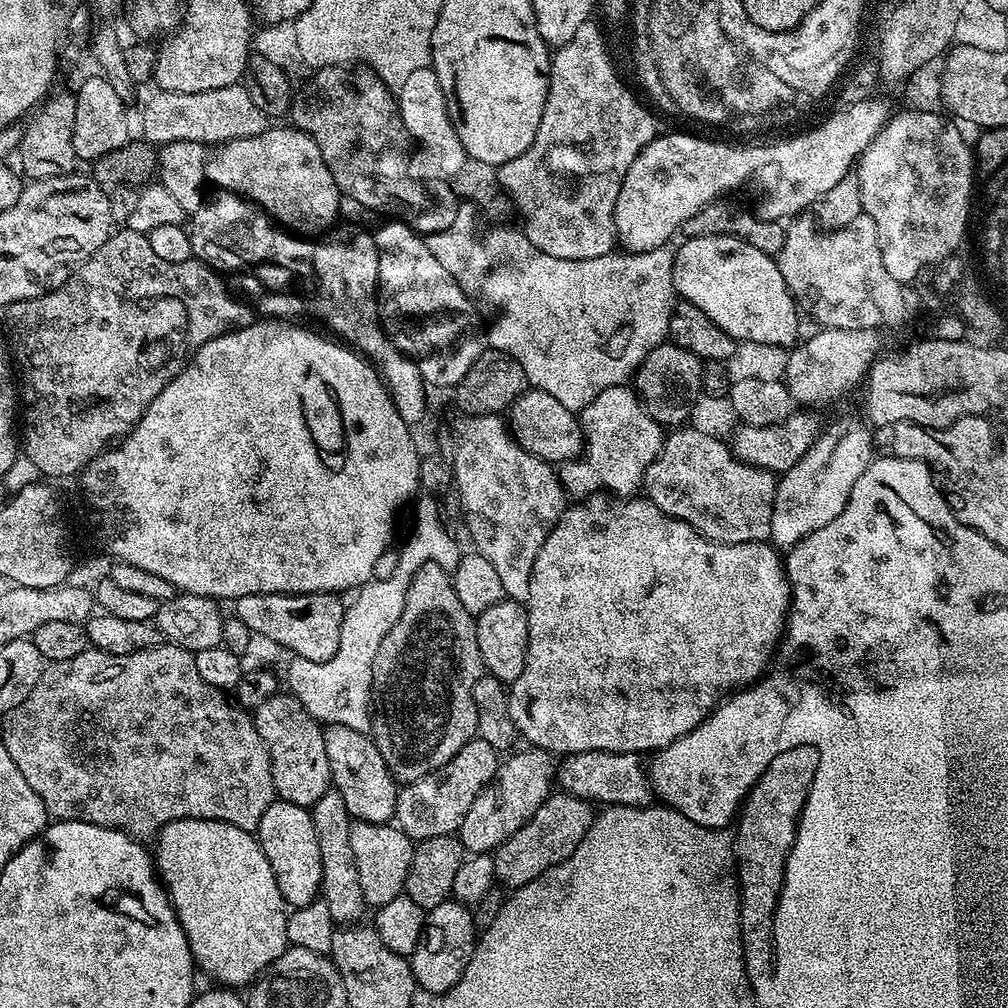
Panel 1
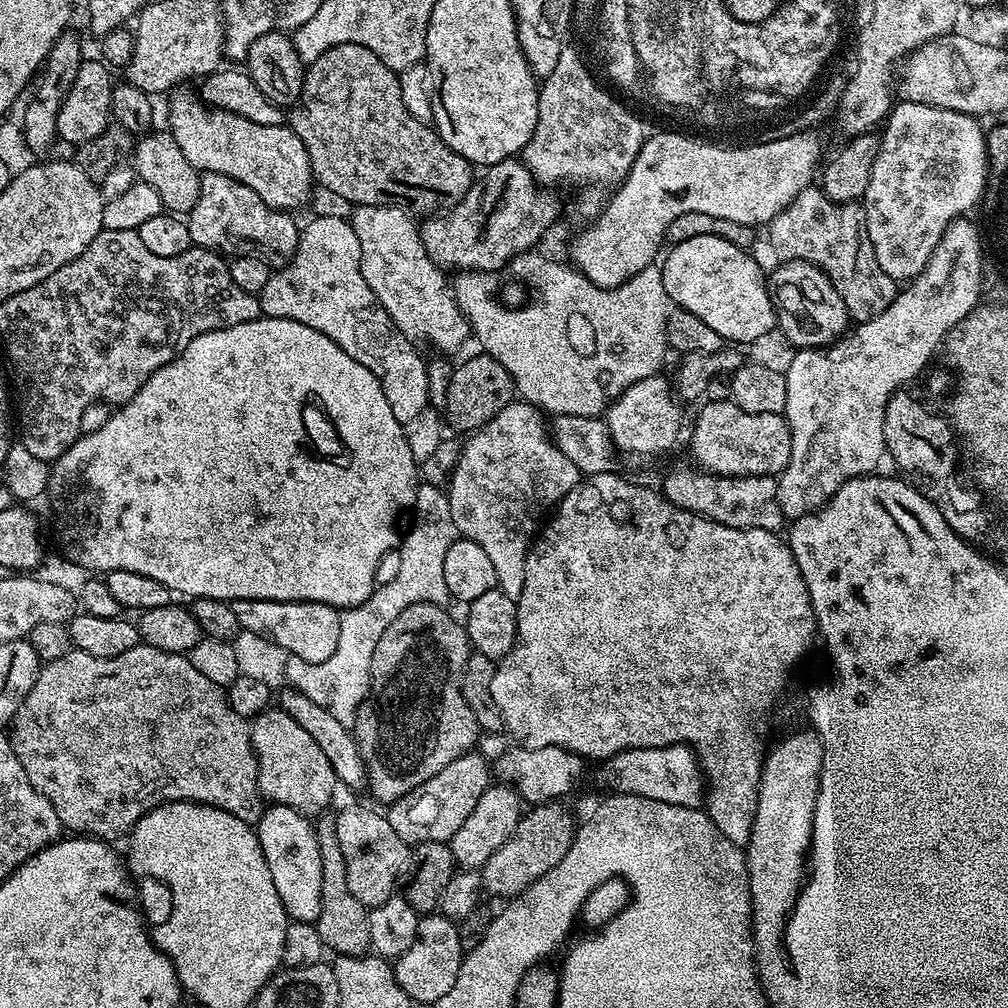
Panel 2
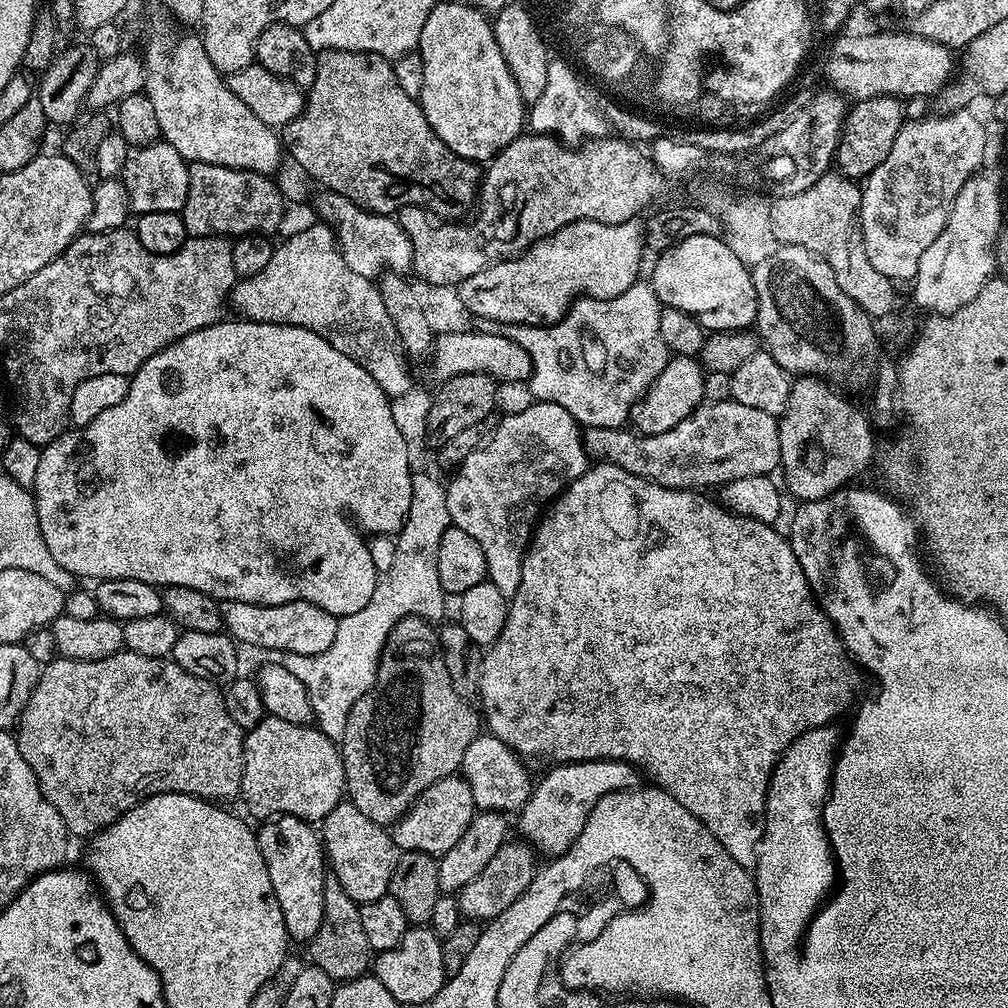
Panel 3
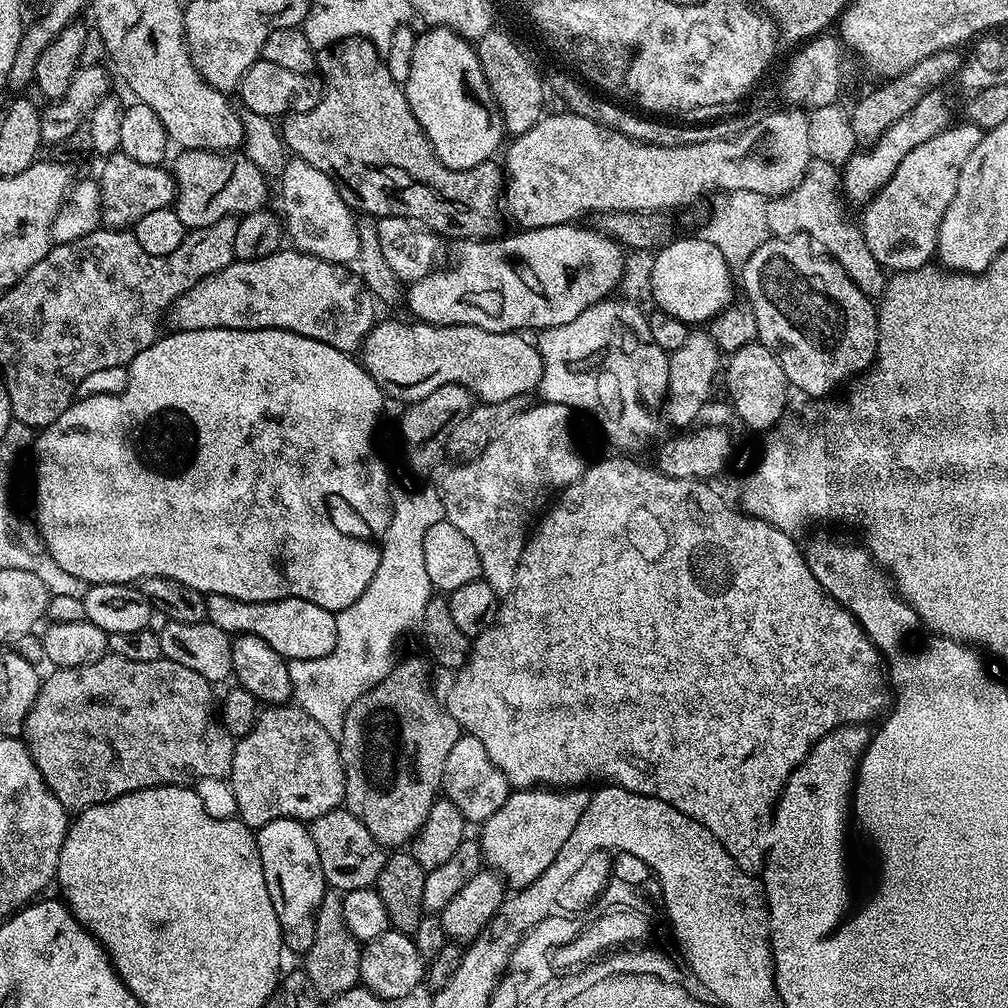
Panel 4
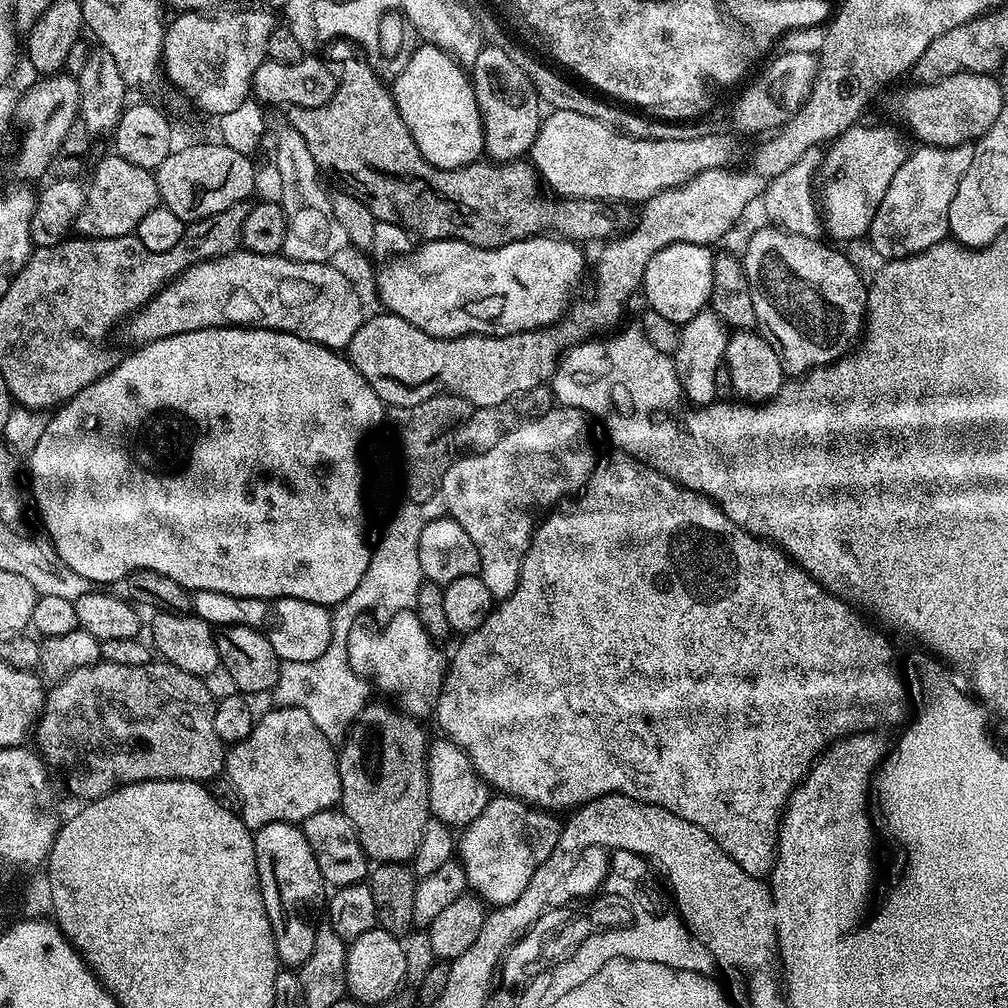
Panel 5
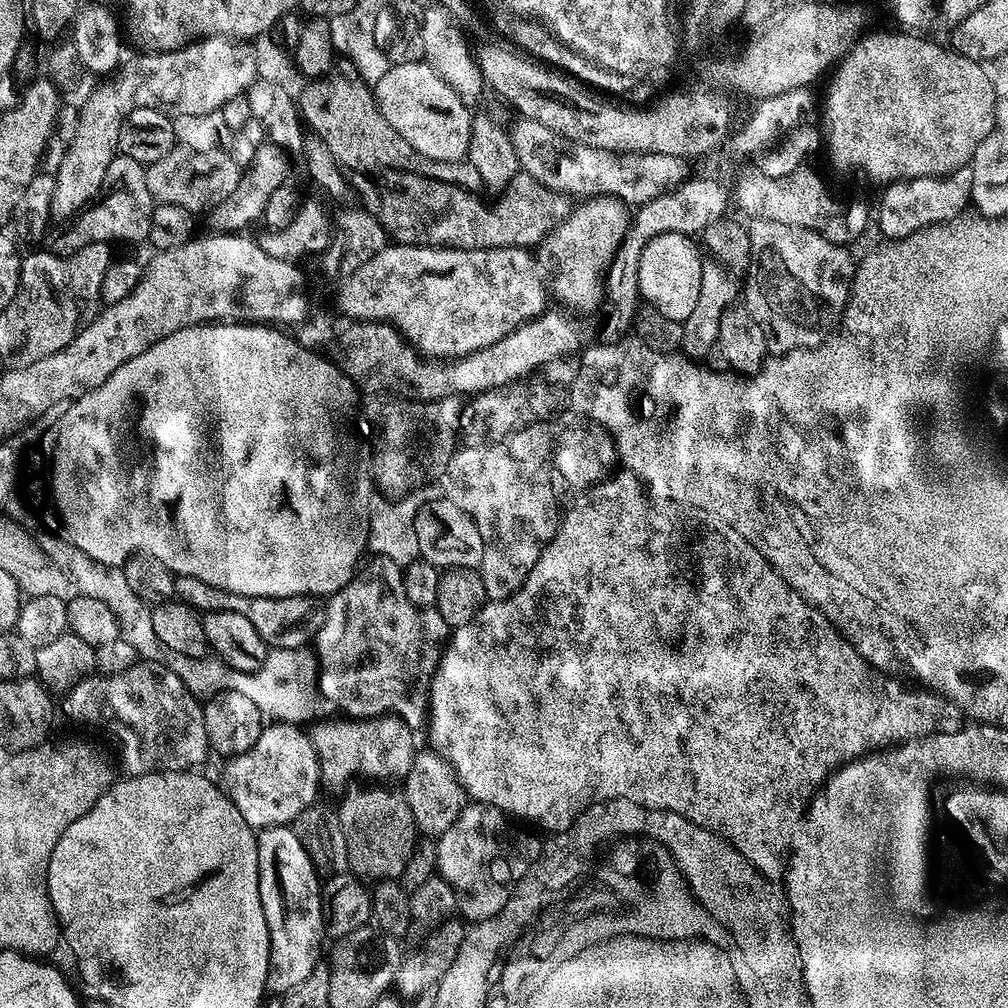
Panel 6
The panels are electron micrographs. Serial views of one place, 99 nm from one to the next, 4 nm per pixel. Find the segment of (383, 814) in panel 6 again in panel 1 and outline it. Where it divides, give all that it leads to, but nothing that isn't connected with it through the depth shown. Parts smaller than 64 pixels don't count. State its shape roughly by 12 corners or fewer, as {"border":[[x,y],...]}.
{"border":[[449,569],[414,574],[372,667],[397,782],[476,736],[486,669]]}

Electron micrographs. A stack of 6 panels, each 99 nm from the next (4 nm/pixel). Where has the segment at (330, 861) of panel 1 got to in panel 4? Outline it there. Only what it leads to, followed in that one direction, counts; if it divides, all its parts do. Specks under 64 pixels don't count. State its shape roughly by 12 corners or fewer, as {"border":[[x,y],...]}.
{"border":[[325,891],[302,971],[330,1001],[360,984],[362,945]]}

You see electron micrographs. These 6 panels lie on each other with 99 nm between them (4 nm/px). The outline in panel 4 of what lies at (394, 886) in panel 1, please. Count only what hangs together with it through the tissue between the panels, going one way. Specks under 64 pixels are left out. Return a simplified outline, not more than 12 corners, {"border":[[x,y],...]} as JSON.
{"border":[[341,806],[311,821],[324,883],[375,885],[385,849]]}

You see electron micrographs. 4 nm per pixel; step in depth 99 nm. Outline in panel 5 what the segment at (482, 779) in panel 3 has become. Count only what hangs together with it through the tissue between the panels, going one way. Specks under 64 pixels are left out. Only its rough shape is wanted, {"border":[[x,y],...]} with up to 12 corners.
{"border":[[447,738],[428,745],[428,811],[462,830],[490,789]]}

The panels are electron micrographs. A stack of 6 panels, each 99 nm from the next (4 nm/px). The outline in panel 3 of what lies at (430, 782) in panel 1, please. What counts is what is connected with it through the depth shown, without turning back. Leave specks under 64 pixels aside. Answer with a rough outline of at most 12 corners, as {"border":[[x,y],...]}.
{"border":[[463,776],[426,786],[391,825],[401,852],[439,858],[477,811]]}

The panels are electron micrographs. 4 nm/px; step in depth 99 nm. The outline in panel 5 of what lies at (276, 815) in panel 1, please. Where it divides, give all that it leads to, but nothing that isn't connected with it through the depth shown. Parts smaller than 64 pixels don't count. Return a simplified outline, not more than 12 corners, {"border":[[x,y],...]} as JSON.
{"border":[[303,827],[255,829],[281,965],[314,950],[326,885]]}

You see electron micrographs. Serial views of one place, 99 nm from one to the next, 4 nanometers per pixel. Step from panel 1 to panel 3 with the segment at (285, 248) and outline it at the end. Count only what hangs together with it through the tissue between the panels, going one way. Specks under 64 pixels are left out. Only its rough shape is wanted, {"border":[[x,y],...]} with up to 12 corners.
{"border":[[189,167],[189,236],[272,234],[286,201],[263,172]]}

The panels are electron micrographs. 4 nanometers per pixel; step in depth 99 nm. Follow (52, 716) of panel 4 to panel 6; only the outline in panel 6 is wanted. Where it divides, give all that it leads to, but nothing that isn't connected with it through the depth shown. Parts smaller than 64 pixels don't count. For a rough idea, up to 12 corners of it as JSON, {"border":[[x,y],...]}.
{"border":[[164,664],[85,676],[64,712],[130,776],[210,756],[201,701]]}

